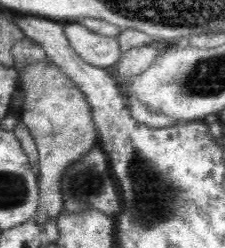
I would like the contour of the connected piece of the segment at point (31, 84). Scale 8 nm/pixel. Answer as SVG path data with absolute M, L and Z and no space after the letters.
M54 61L26 66L24 72L18 72L17 78L20 78L20 82L16 92L23 92L18 116L25 123L38 147L40 201L34 222L44 230L44 224L49 216L58 218L64 211L61 175L66 168L83 158L98 143L97 126L91 116L86 97L75 88L70 77L66 76Z

